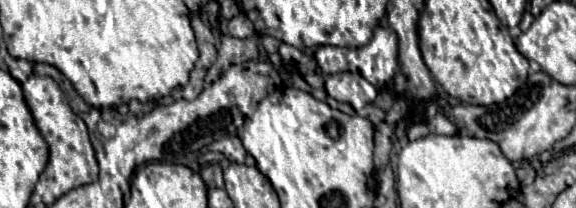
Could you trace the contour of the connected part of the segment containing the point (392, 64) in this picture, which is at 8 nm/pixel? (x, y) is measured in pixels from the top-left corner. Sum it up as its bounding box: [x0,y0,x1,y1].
[351,26,399,90]

